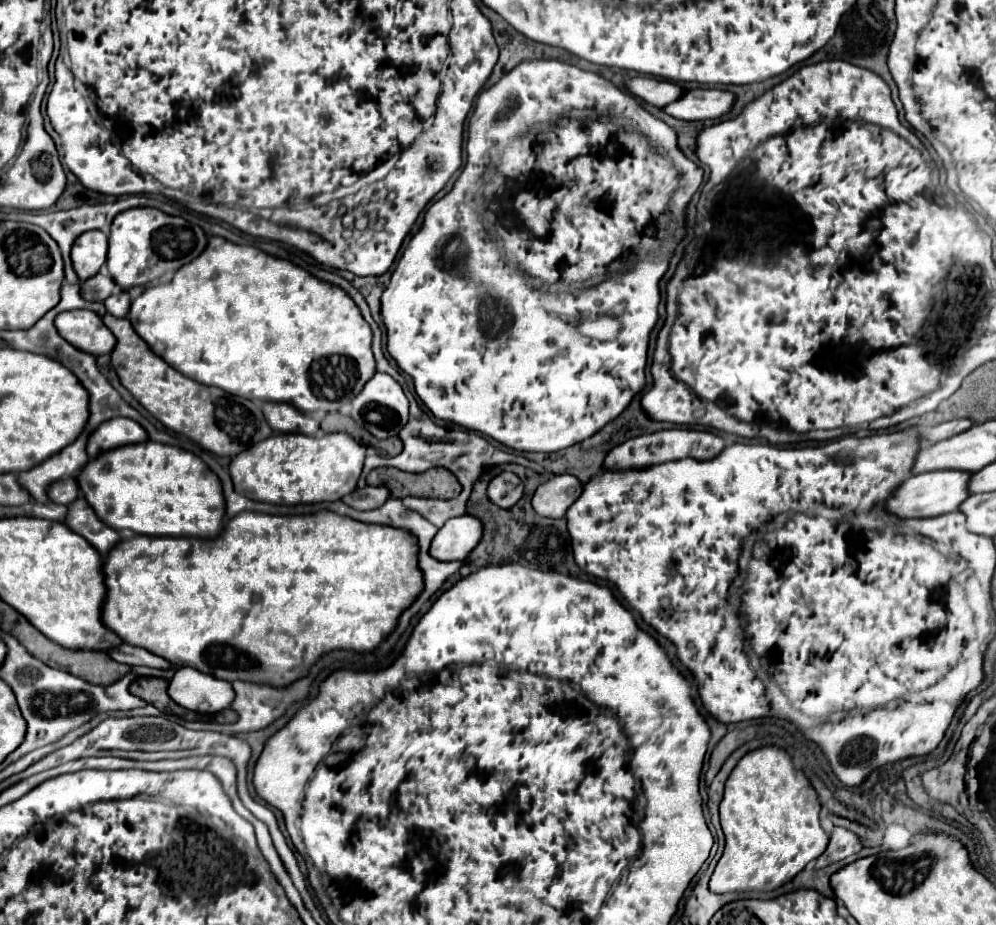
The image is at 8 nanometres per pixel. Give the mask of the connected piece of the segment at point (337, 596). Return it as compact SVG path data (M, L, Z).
M319 510L315 514L297 514L297 516L273 516L261 512L241 512L231 518L223 534L213 540L199 538L153 538L153 536L135 536L131 540L121 540L113 552L103 560L107 600L103 608L103 622L113 628L127 644L141 646L169 662L177 668L191 666L199 672L211 674L219 680L235 682L245 680L251 684L269 684L271 688L289 688L293 682L305 678L311 666L327 652L333 650L353 650L353 652L371 652L397 628L399 616L413 604L421 594L423 572L417 568L417 540L411 532L403 528L393 528L385 524L361 524L349 516L339 516L335 512Z

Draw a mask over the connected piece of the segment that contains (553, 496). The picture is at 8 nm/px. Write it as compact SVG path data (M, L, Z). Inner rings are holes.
M553 476L535 490L531 506L539 516L563 518L581 490L583 484L575 476Z

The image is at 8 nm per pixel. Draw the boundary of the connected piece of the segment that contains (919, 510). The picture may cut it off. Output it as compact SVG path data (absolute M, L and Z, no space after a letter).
M937 470L915 474L897 488L897 492L887 504L887 510L901 518L927 518L953 512L969 498L969 476L973 474L961 470Z

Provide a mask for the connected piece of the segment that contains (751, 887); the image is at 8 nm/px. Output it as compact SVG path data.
M767 746L743 756L725 784L725 796L719 806L725 850L709 878L709 890L713 894L771 892L793 880L795 874L799 874L811 860L819 858L827 848L829 836L819 824L819 810L821 806L815 790L809 786L803 772L795 770L791 758L783 750Z

